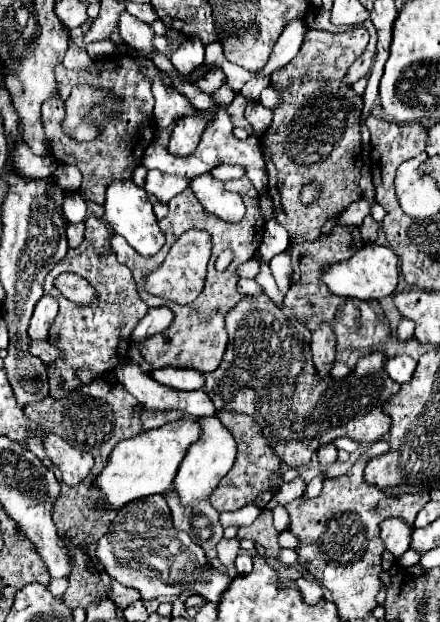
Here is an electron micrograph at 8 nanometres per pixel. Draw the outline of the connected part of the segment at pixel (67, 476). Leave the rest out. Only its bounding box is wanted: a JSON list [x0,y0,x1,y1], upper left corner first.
[44,435,94,485]

